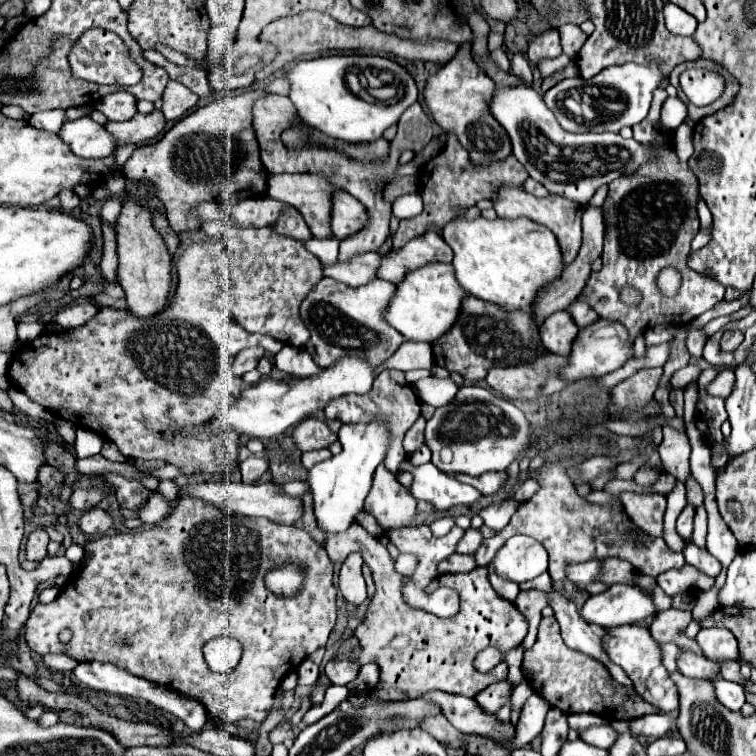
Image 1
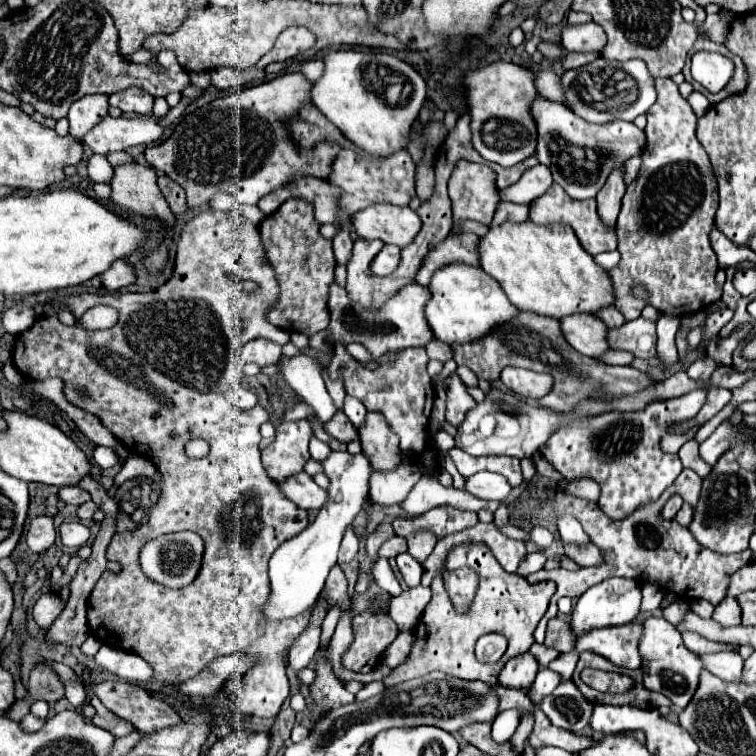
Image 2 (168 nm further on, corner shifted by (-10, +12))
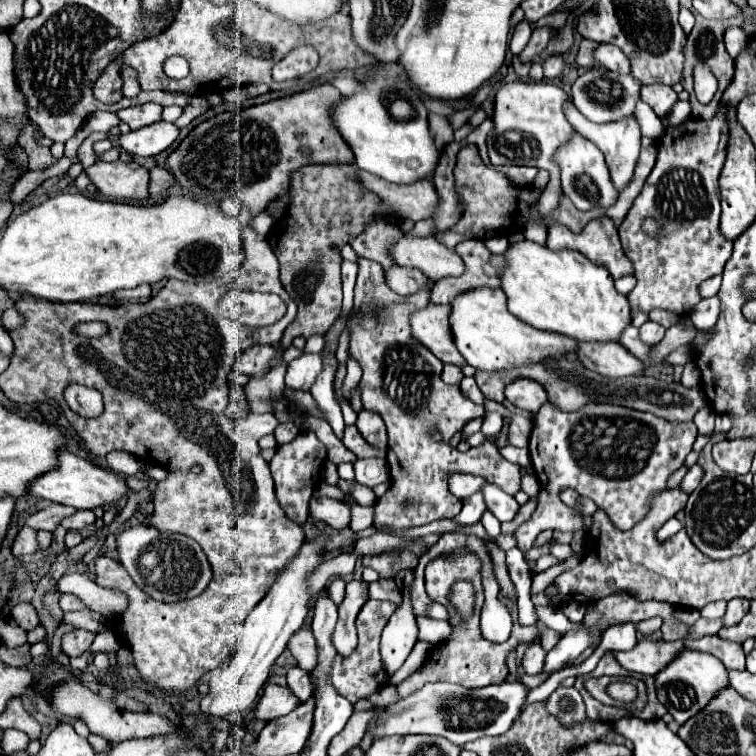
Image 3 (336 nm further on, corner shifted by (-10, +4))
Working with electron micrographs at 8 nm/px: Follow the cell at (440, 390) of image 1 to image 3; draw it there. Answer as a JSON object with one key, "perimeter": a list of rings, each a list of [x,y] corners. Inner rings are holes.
{"perimeter":[[[486,412],[484,414],[484,424],[482,424],[482,432],[486,436],[492,436],[496,432],[500,432],[502,428],[502,416],[498,412]]]}

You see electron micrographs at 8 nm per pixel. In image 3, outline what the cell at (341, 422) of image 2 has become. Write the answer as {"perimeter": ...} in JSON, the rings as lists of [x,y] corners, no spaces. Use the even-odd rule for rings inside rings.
{"perimeter":[[[346,426],[344,430],[344,438],[342,438],[344,446],[354,452],[358,458],[376,458],[376,456],[386,456],[386,452],[378,452],[374,448],[368,448],[366,440],[360,436],[356,426]]]}

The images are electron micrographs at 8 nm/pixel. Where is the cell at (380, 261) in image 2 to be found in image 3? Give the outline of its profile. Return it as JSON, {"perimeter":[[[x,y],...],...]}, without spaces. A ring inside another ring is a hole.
{"perimeter":[[[390,266],[384,270],[386,284],[400,296],[410,296],[410,292],[416,292],[422,288],[428,278],[418,270],[410,266]]]}

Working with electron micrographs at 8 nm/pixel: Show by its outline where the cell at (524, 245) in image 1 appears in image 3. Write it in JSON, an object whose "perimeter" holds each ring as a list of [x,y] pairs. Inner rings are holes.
{"perimeter":[[[520,240],[508,244],[502,256],[506,264],[500,280],[508,298],[508,310],[522,322],[538,330],[590,342],[618,342],[622,328],[630,324],[628,298],[616,290],[610,272],[592,264],[578,250],[550,250],[532,240]]]}

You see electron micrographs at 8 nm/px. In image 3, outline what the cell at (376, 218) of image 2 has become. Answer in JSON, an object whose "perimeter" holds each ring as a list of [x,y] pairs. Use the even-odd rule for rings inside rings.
{"perimeter":[[[404,234],[392,244],[390,256],[398,266],[422,270],[430,280],[462,274],[462,258],[454,250],[442,246],[434,236]]]}

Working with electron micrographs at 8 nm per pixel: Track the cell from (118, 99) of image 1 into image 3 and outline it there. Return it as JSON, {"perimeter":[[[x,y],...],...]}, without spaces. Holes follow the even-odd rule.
{"perimeter":[[[148,102],[148,104],[140,104],[140,106],[130,106],[130,108],[122,108],[116,112],[118,118],[122,122],[126,122],[132,130],[160,122],[162,120],[162,106]]]}

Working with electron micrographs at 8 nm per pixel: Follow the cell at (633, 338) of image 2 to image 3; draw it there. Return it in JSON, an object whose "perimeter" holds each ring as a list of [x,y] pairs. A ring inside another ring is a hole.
{"perimeter":[[[648,320],[646,324],[640,326],[640,340],[642,340],[644,344],[650,344],[650,346],[652,346],[652,344],[658,344],[658,342],[662,340],[664,332],[666,332],[664,326],[660,326],[660,324]]]}

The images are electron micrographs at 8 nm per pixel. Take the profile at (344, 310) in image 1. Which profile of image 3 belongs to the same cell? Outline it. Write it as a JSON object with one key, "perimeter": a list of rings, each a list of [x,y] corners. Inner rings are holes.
{"perimeter":[[[428,304],[424,308],[418,308],[410,314],[410,326],[412,326],[412,338],[418,340],[422,346],[426,346],[438,360],[446,364],[466,364],[460,356],[460,352],[454,348],[454,342],[450,340],[450,326],[446,324],[446,312],[448,306],[440,304]]]}

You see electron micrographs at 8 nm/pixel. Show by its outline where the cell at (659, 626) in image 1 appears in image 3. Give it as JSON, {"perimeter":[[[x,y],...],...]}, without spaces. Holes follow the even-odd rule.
{"perimeter":[[[656,616],[656,618],[648,618],[648,620],[638,622],[638,630],[640,630],[642,634],[646,634],[646,636],[658,632],[658,630],[660,630],[660,618]]]}

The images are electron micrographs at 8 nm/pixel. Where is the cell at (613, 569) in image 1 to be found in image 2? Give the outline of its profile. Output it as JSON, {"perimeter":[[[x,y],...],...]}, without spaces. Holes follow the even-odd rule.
{"perimeter":[[[588,542],[586,546],[568,544],[568,546],[564,546],[564,554],[566,554],[570,560],[574,560],[578,566],[594,566],[594,564],[600,564],[600,562],[602,562],[600,550],[594,548],[592,542]]]}

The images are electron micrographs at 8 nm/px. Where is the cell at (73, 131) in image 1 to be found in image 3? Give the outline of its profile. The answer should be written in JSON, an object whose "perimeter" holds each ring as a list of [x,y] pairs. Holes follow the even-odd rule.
{"perimeter":[[[156,122],[138,130],[130,130],[128,134],[120,134],[118,144],[122,150],[134,156],[156,156],[164,152],[178,138],[178,128],[168,122]]]}

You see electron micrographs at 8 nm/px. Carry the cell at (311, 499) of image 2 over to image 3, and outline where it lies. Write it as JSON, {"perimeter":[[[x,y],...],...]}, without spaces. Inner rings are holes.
{"perimeter":[[[312,496],[310,498],[310,516],[314,520],[320,520],[336,530],[342,530],[350,524],[350,508],[340,502],[326,496]]]}

